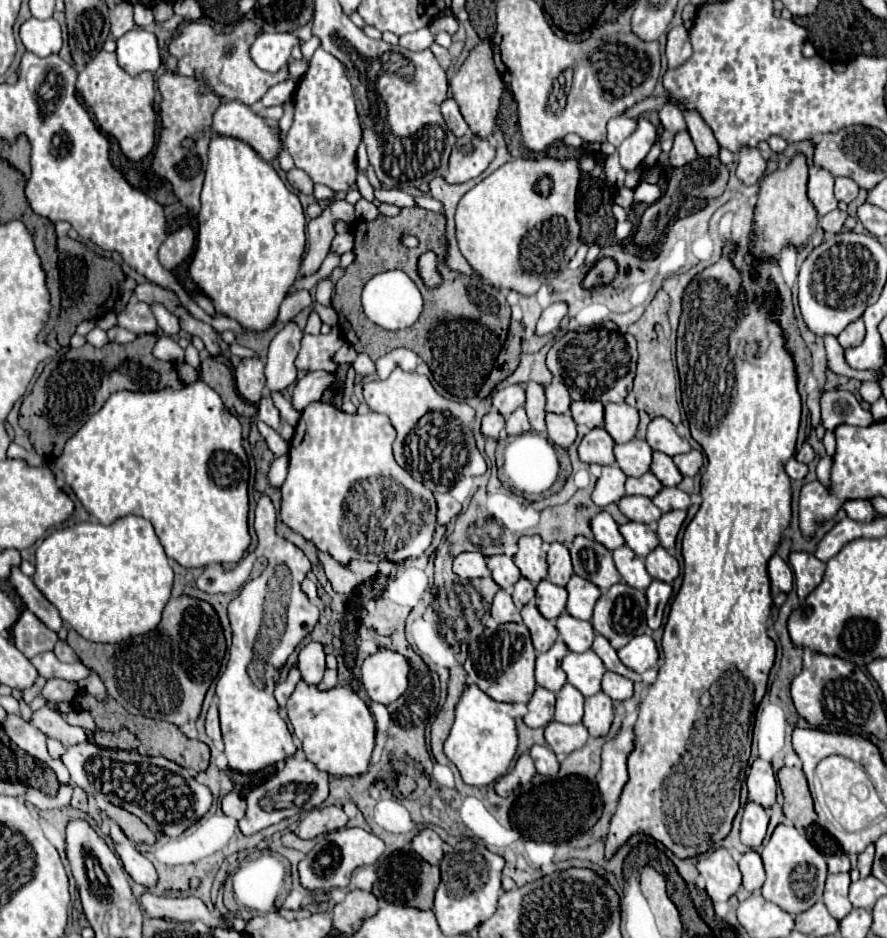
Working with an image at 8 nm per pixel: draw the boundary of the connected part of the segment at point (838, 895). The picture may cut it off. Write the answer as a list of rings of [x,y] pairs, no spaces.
[[[828,874],[826,878],[824,904],[836,920],[842,920],[852,910],[852,904],[848,900],[848,886],[850,874]]]

